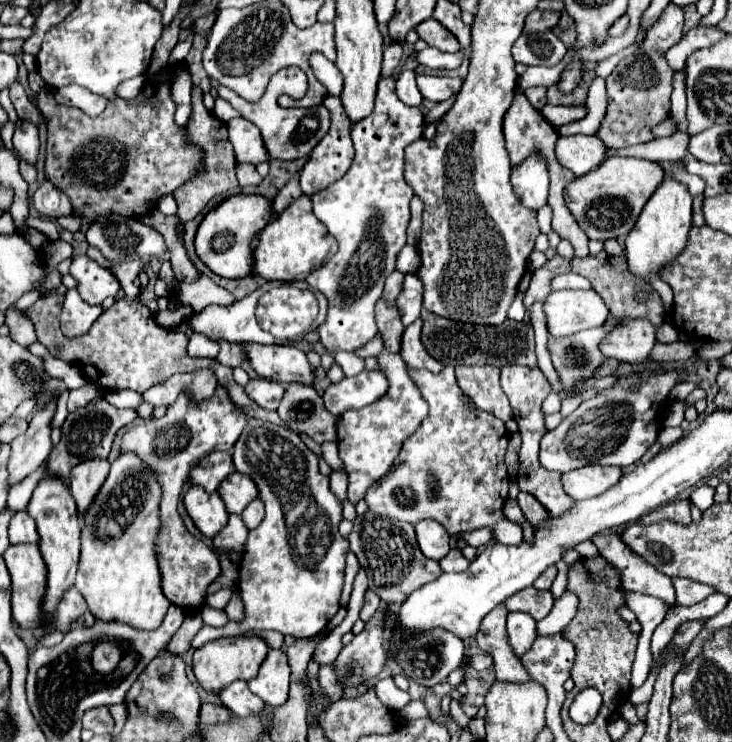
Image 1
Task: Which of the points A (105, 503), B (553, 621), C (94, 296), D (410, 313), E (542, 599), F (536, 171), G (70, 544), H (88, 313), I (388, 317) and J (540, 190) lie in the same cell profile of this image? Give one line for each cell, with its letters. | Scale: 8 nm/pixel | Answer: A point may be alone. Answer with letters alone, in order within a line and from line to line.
A
B
C
D
E
F J
G
H
I

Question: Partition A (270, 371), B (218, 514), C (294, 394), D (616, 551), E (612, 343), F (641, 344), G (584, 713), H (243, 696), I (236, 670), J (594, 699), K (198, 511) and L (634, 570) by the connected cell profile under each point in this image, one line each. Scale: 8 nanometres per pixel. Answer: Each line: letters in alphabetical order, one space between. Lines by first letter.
A
B K
C
D L
E F
G J
H
I

